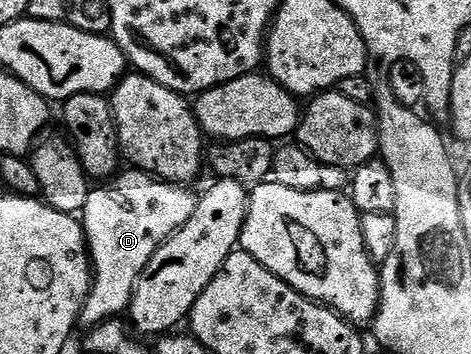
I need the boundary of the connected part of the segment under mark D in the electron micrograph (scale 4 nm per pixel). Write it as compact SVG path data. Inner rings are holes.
M120 171L114 178L92 187L89 202L85 202L81 213L83 233L87 236L87 251L91 253L93 269L91 293L88 294L83 312L79 315L79 324L87 330L112 318L122 317L130 309L135 287L139 285L141 274L145 266L149 266L153 254L157 254L162 244L174 232L181 230L181 226L185 226L189 218L193 218L197 196L190 192L190 187L168 184L167 181L152 176L150 172L127 171L131 172Z

